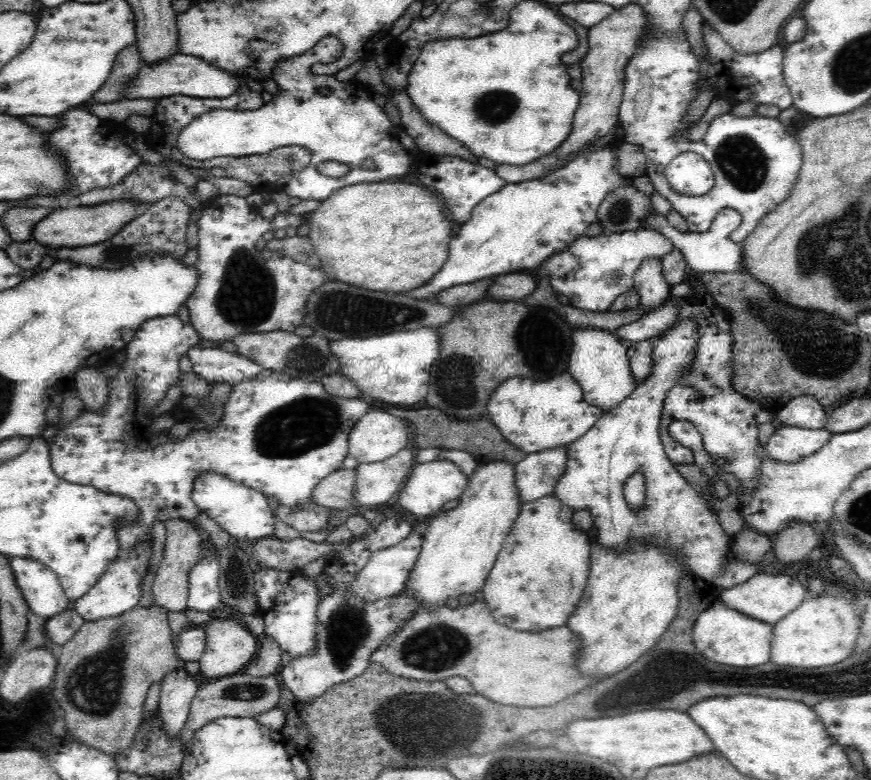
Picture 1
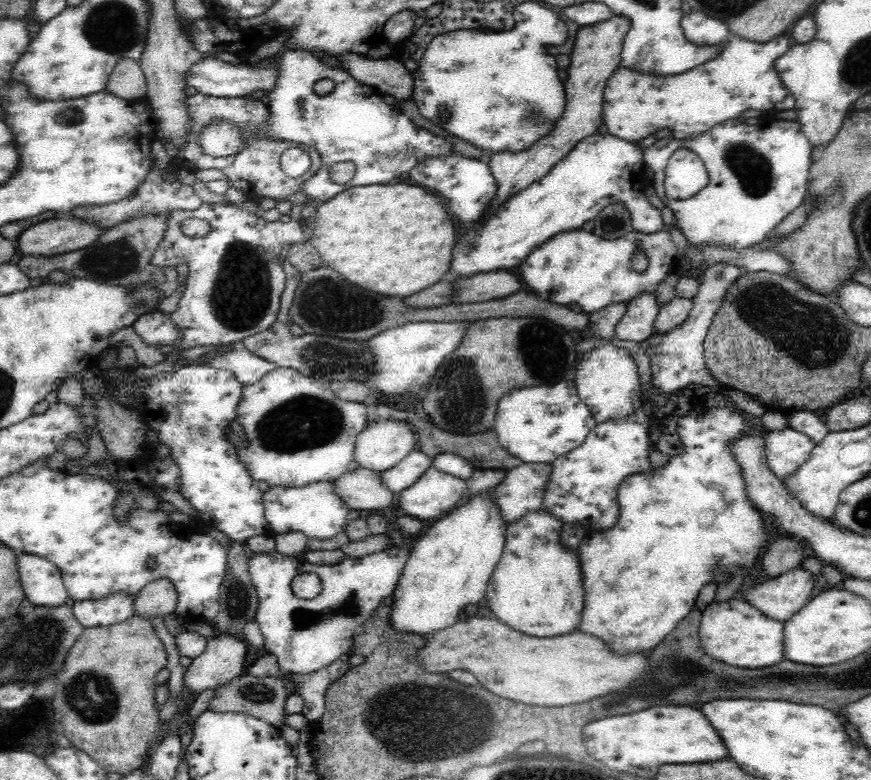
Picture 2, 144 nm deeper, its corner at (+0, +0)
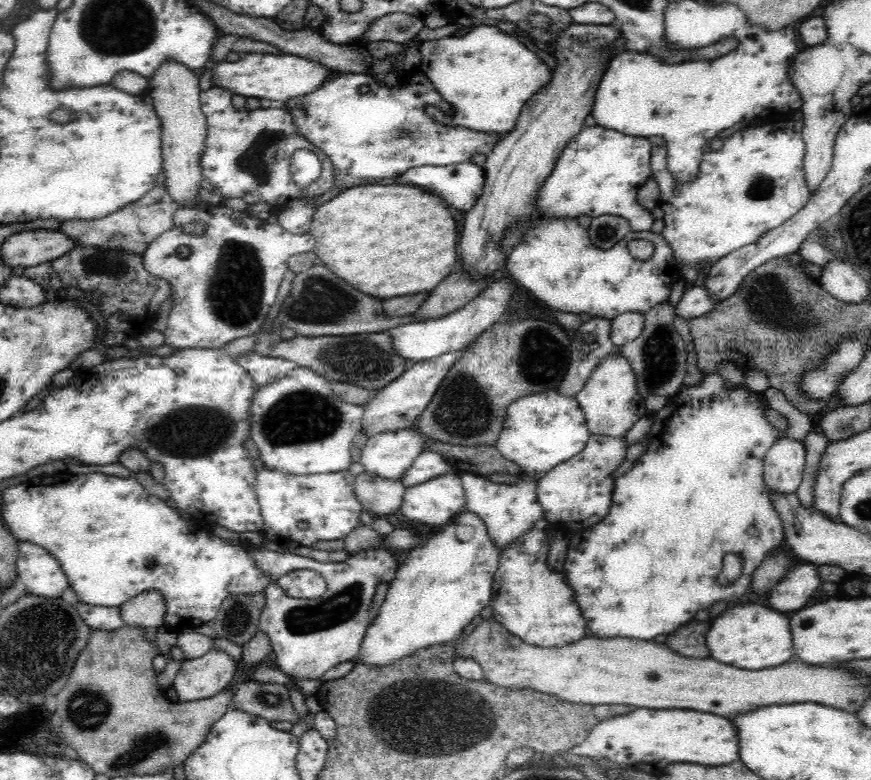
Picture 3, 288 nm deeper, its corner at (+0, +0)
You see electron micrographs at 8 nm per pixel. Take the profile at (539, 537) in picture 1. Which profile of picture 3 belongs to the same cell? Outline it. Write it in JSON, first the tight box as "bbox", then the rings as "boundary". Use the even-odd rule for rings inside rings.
{"bbox":[490,520,590,648],"boundary":[[[536,520],[536,526],[524,534],[524,538],[518,538],[512,546],[500,552],[500,566],[494,574],[490,606],[494,610],[494,620],[526,644],[540,648],[562,648],[590,634],[580,606],[574,602],[572,588],[568,588],[568,582],[560,572],[548,568],[550,528],[554,528],[554,524],[548,520]]]}

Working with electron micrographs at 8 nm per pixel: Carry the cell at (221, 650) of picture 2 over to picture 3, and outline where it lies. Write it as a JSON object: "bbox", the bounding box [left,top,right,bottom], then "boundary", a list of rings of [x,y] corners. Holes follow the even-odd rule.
{"bbox":[172,650,238,704],"boundary":[[[210,650],[196,660],[182,664],[172,688],[178,694],[178,704],[200,702],[226,690],[238,672],[238,662],[222,650]]]}

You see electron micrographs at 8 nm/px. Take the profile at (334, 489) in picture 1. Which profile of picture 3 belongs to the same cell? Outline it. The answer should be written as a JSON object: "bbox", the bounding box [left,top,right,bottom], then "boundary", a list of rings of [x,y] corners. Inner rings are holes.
{"bbox":[354,472,406,516],"boundary":[[[370,472],[354,478],[354,494],[366,512],[380,516],[392,516],[402,508],[406,486],[402,482],[392,482]]]}

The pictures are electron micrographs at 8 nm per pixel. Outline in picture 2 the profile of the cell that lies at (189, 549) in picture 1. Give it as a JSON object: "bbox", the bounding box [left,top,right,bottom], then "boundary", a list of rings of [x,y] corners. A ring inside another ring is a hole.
{"bbox":[134,578,178,618],"boundary":[[[160,578],[150,582],[138,596],[134,596],[134,616],[154,618],[174,614],[178,608],[178,592],[176,586],[168,578]]]}

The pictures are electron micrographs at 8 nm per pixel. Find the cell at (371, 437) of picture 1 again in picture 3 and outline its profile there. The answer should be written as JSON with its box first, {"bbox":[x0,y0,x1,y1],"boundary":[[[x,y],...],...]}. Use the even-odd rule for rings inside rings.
{"bbox":[360,428,426,482],"boundary":[[[400,428],[370,436],[360,460],[364,470],[380,478],[400,482],[406,468],[410,468],[416,456],[426,450],[422,438],[414,430],[416,428]]]}

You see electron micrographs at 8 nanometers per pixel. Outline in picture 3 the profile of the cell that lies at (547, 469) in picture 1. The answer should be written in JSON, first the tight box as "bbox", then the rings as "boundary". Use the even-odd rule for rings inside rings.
{"bbox":[456,472,544,552],"boundary":[[[456,472],[456,474],[460,476],[460,480],[464,484],[464,492],[466,492],[464,510],[474,512],[484,520],[488,536],[500,552],[504,548],[512,546],[512,542],[516,542],[518,538],[524,538],[524,534],[528,534],[536,526],[536,520],[544,518],[544,510],[538,502],[538,494],[536,494],[538,480],[534,480],[532,476],[526,476],[524,472],[520,472],[516,484],[494,484],[494,482],[486,480],[484,476],[462,474],[462,472]]]}

